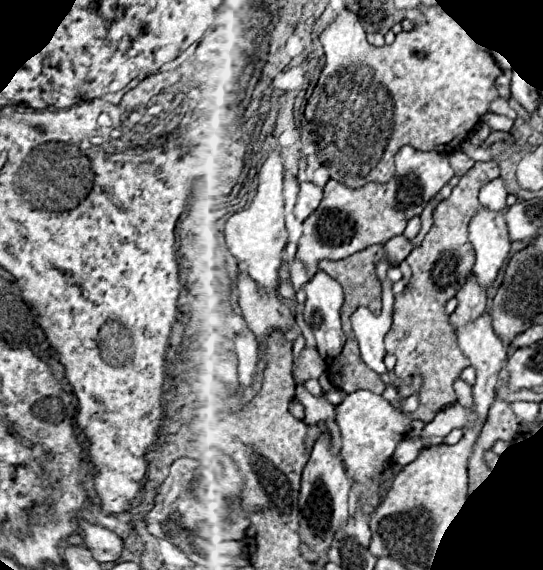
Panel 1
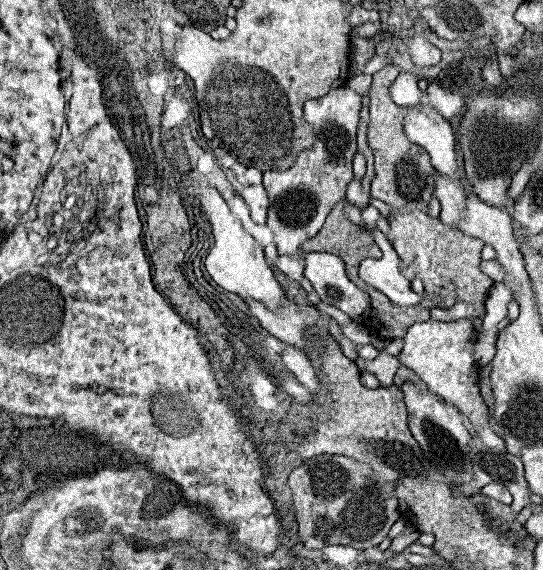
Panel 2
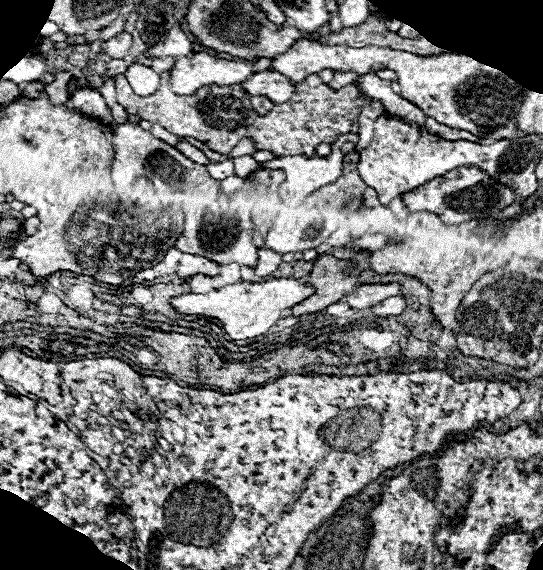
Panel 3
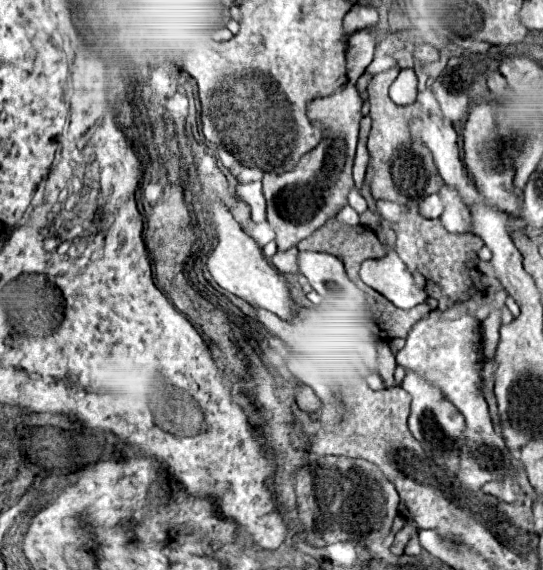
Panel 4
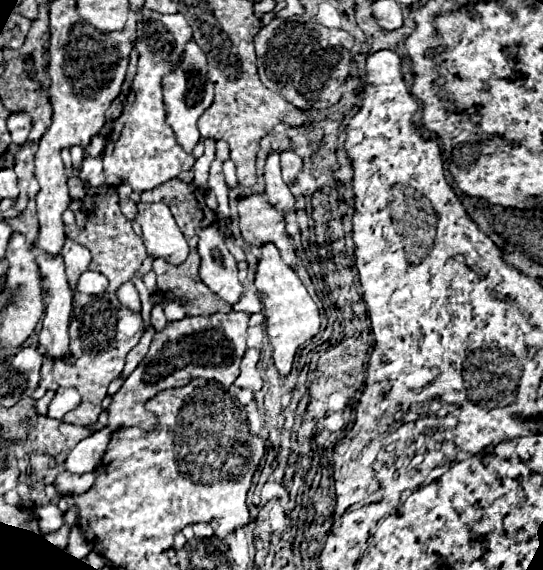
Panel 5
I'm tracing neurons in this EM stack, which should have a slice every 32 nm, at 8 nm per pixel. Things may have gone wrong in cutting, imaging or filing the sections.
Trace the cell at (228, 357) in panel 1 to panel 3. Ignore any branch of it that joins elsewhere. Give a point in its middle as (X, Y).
(396, 305)

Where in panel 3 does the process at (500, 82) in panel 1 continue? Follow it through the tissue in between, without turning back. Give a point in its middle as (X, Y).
(29, 88)

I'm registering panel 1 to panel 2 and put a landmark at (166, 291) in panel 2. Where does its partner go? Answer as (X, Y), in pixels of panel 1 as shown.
(183, 239)

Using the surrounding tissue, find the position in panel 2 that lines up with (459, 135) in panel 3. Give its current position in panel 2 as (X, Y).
(489, 399)

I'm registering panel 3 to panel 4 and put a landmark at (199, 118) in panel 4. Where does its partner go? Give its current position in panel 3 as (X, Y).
(98, 281)

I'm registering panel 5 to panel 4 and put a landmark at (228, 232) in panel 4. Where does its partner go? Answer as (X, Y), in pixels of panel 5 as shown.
(286, 352)

